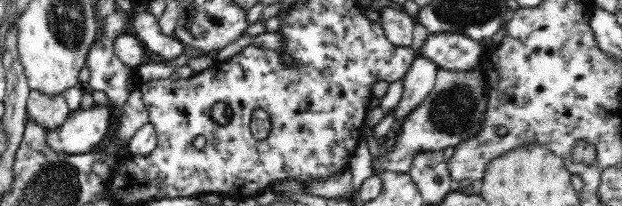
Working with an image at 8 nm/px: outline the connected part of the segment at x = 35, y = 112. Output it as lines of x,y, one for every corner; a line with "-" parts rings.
31,90
26,106
26,122
32,121
48,134
60,128
71,113
64,96
45,96

